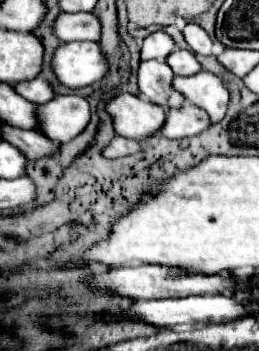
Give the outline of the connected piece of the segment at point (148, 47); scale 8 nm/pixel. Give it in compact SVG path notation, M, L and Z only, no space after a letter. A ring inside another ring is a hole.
M153 32L147 38L143 38L141 44L141 60L165 60L165 56L169 56L175 50L175 44L171 40L169 34L165 32Z

